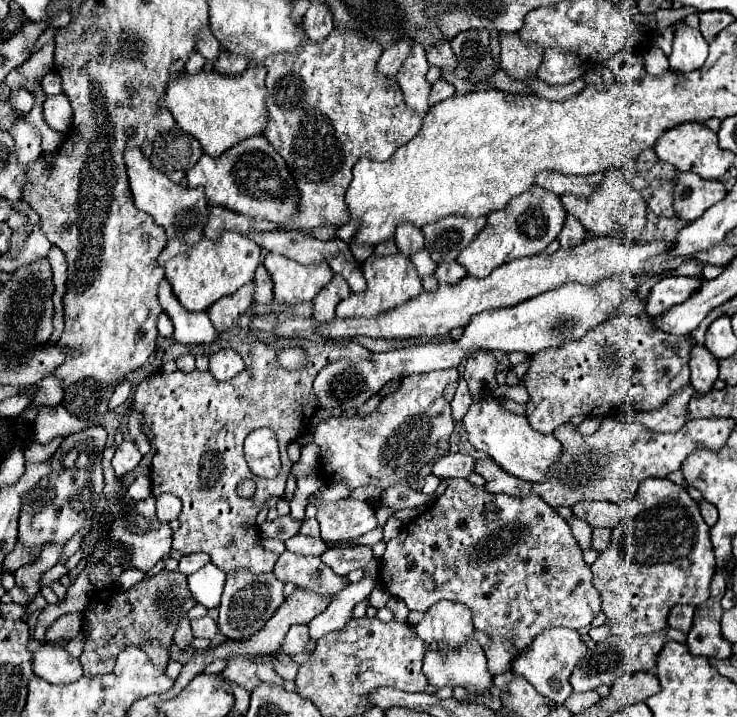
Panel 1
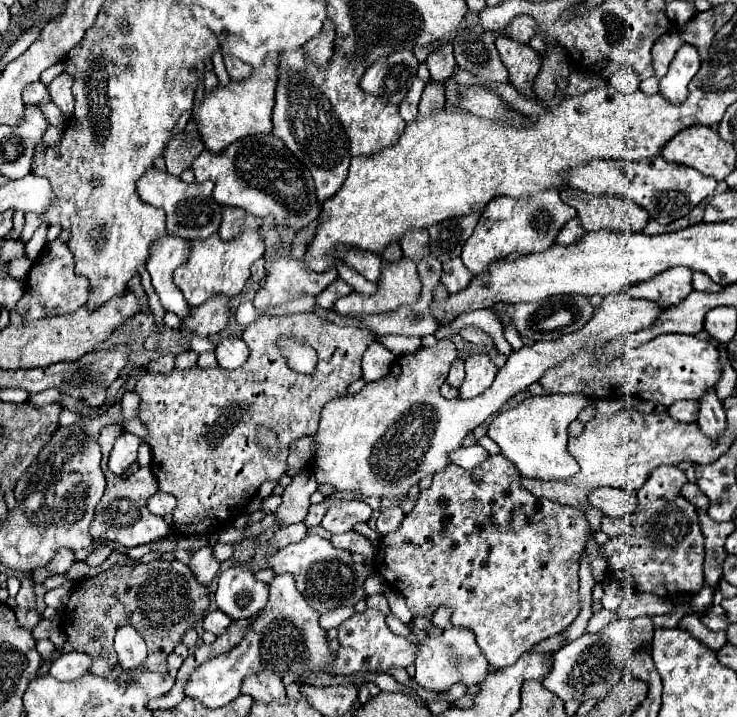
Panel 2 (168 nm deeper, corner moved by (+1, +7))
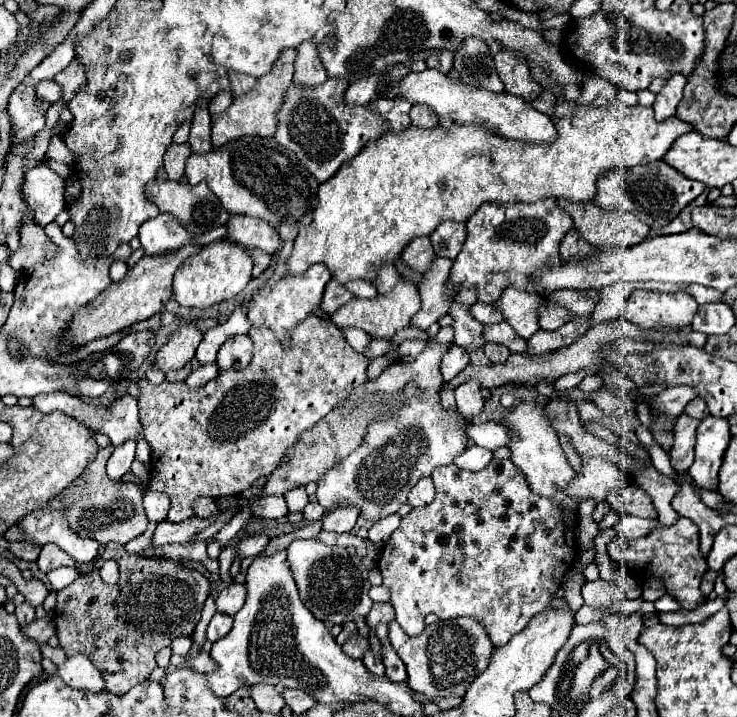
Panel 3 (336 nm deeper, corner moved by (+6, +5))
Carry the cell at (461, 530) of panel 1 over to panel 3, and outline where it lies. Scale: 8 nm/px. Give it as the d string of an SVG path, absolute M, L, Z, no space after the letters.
M492 459L486 469L476 473L446 465L432 473L432 481L436 485L434 501L402 517L400 527L382 547L378 559L384 585L392 591L396 621L410 637L418 637L426 627L424 619L428 613L436 613L442 621L470 617L484 625L494 647L502 647L532 617L552 607L556 591L564 585L568 571L578 559L574 535L578 513L554 499L536 495L510 459Z

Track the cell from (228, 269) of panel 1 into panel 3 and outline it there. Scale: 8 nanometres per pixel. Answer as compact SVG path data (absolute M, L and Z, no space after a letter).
M214 241L202 247L196 255L190 255L174 273L174 297L182 307L210 307L222 303L226 299L236 297L246 283L252 279L252 251L230 243L230 241Z

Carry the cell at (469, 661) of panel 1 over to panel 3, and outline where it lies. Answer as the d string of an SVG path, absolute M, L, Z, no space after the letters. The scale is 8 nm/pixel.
M456 619L456 621L436 621L428 625L422 637L408 637L396 621L390 623L390 643L398 657L404 661L408 671L408 685L412 691L424 693L426 697L440 699L458 695L462 697L468 685L488 667L494 645L488 641L484 627L472 619Z

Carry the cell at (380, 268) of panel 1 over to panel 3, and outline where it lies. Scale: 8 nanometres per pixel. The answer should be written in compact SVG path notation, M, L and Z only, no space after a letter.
M402 279L400 283L396 283L396 287L392 291L388 291L384 295L378 295L374 299L352 299L352 301L348 301L330 319L338 327L358 327L358 329L364 329L370 337L390 339L398 329L402 329L410 323L410 319L416 315L418 309L420 309L420 295L418 295L416 285L408 279Z

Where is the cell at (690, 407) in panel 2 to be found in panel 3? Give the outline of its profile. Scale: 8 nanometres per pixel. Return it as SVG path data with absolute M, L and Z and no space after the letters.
M698 397L692 399L692 401L684 407L684 413L686 413L688 417L692 417L692 419L704 419L706 415L710 415L710 413L708 413L708 407L706 407L704 401L700 401Z

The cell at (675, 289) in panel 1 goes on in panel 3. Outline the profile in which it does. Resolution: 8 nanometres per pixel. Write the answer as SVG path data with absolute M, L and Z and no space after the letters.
M636 289L628 297L624 317L644 329L648 327L684 327L692 323L698 303L684 291L658 293Z

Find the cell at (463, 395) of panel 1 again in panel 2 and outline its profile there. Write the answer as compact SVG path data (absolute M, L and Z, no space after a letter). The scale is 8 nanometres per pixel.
M455 359L453 365L451 365L451 371L447 375L447 383L453 385L453 387L461 387L463 383L463 377L465 377L465 369L463 369L465 361L463 359Z

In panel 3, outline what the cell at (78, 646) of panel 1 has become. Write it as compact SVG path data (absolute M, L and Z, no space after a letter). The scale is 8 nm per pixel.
M44 644L40 648L42 656L52 659L54 665L60 665L60 661L64 661L64 657L66 657L66 653L64 653L62 647L50 647L48 644Z

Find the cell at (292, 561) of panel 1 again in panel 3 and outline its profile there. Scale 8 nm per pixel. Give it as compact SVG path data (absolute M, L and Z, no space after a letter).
M296 539L288 545L288 563L298 585L298 593L302 603L312 611L312 615L320 621L334 621L346 623L356 617L366 617L372 599L368 595L370 581L368 581L368 567L356 557L350 555L344 547L330 547L316 539Z

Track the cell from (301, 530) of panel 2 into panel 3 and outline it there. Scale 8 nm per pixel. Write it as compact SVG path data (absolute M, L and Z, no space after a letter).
M260 533L260 535L252 535L252 537L244 537L240 543L238 543L238 557L244 559L244 557L256 557L260 555L266 545L270 543L270 537Z

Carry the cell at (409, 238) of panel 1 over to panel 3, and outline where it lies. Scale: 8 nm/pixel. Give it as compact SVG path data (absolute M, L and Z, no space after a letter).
M416 237L412 239L404 251L402 251L402 261L414 269L414 271L420 271L424 273L428 269L428 265L432 263L434 259L434 251L432 251L432 245L430 245L430 239L428 237Z

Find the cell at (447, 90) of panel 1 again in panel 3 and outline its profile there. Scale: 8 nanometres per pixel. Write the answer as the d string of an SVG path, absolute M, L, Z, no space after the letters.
M414 105L410 111L410 117L412 117L412 125L422 129L432 129L438 125L438 115L426 105Z

